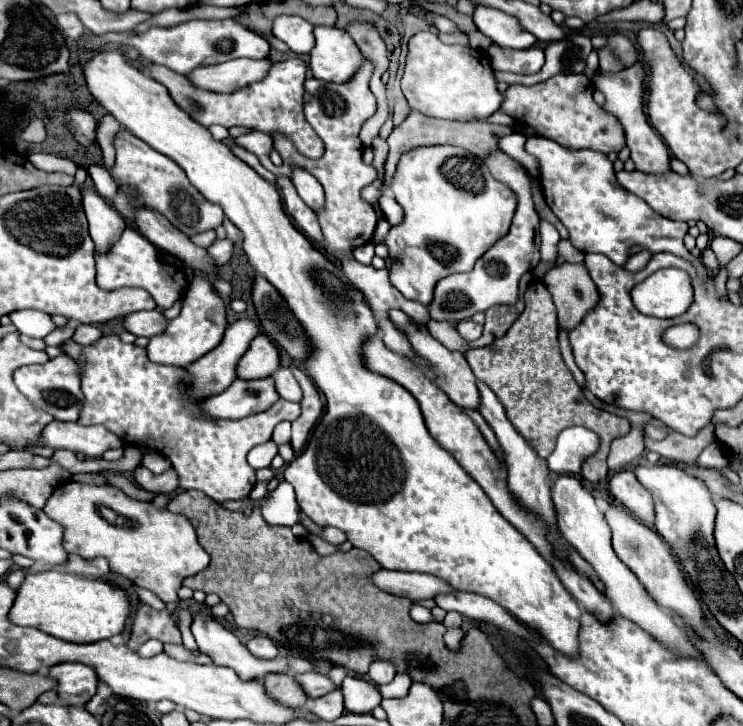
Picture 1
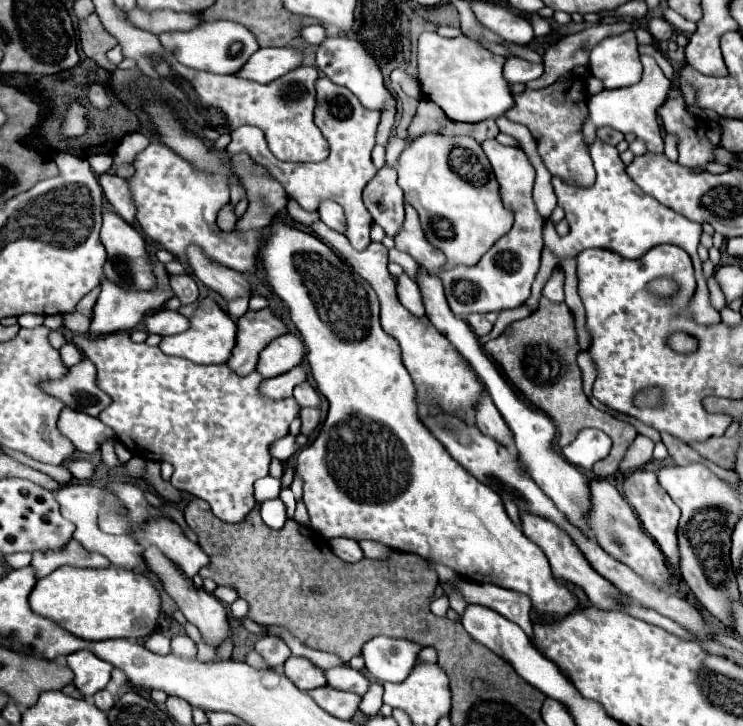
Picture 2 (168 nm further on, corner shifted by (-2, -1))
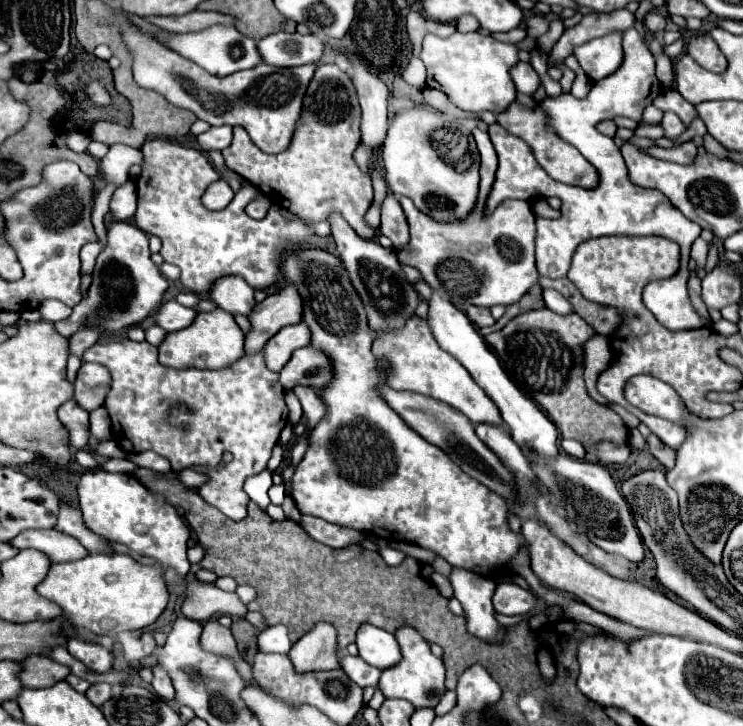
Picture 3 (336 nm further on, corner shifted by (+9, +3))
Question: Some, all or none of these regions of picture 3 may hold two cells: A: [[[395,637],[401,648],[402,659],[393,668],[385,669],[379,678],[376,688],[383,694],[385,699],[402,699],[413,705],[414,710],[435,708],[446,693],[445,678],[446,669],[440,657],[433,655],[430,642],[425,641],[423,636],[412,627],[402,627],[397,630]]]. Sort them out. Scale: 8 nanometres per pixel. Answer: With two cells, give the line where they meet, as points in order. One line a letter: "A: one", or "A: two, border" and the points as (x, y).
A: one

